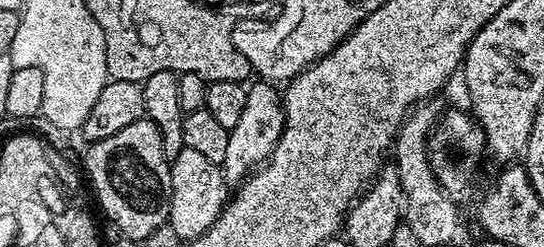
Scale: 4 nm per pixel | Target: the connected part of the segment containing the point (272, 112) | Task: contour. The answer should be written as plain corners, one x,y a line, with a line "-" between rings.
264,80
254,81
247,89
247,104
243,107
243,117
229,132
227,156
223,156
223,160
219,163
226,183
242,183
254,170
264,164
271,156
284,127
285,107
278,87

